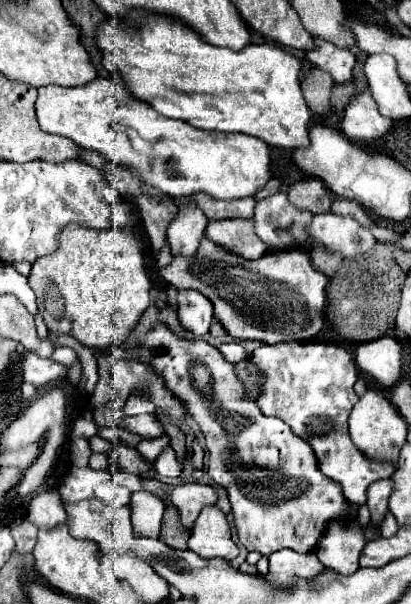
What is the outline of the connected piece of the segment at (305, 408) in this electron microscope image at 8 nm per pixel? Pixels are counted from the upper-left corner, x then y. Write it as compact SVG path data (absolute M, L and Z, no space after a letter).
M277 343L261 345L253 351L251 361L265 373L265 383L257 397L257 405L265 415L283 419L295 435L307 441L319 459L319 469L341 483L343 495L353 505L365 503L365 491L377 479L391 479L395 469L391 463L377 463L363 455L349 437L347 419L359 401L353 385L357 381L357 365L353 355L339 345L317 343Z

